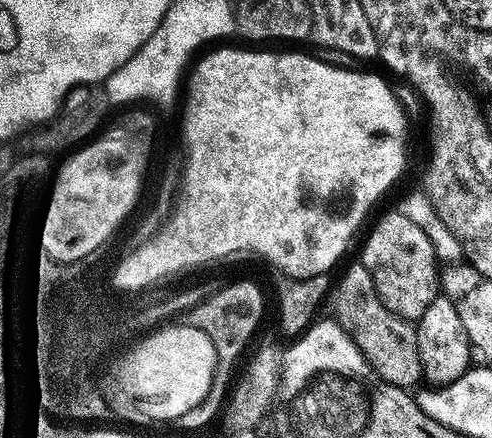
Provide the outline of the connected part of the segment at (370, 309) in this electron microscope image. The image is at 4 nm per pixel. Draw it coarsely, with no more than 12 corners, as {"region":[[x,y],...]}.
{"region":[[360,260],[333,287],[333,317],[370,367],[423,381],[415,323],[387,308]]}

